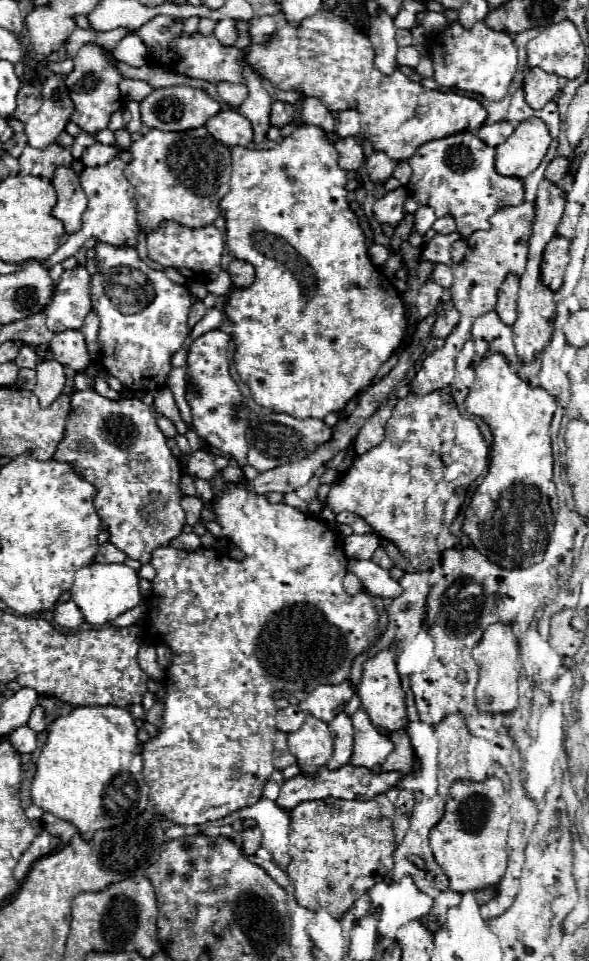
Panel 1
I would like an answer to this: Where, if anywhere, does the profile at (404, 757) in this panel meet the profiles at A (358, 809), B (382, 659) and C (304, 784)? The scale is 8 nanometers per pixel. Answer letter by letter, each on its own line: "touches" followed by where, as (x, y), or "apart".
A: apart
B: touches (398, 730)
C: touches (393, 770)

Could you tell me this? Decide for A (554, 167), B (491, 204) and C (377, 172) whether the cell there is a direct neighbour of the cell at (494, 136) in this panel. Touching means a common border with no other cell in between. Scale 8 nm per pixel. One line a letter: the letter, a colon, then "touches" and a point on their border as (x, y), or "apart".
A: apart
B: touches (483, 140)
C: apart

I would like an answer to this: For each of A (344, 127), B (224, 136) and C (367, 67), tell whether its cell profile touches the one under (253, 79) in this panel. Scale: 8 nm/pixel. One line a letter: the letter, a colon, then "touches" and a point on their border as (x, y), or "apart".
A: apart
B: touches (249, 121)
C: touches (255, 71)

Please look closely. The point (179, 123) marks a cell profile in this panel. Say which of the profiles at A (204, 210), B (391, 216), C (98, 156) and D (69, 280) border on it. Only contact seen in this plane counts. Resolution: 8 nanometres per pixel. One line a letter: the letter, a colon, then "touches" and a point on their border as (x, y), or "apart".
A: touches (174, 130)
B: apart
C: apart
D: apart

